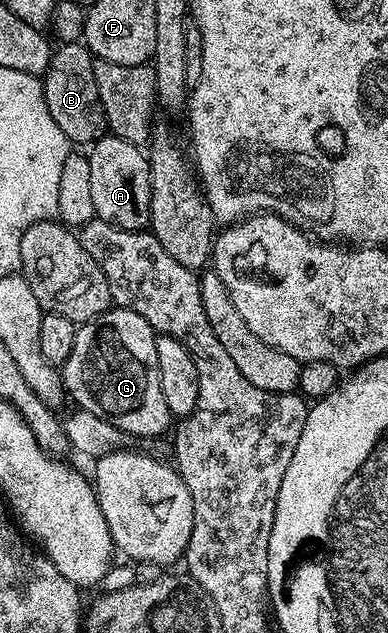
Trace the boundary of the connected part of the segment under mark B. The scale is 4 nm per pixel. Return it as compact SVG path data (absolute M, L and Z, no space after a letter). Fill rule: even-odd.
M82 42L59 43L51 52L47 70L41 76L45 105L49 105L49 114L57 121L57 129L65 133L68 144L84 143L90 145L96 139L103 138L107 131L107 118L97 93L95 80L96 60L89 48Z

